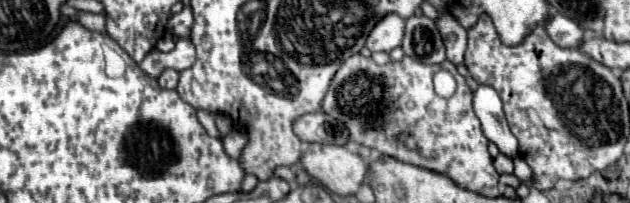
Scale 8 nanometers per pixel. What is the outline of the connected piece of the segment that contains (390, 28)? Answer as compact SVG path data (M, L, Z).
M386 16L382 24L374 26L374 32L370 32L370 40L366 40L366 46L372 52L392 52L394 48L402 46L402 38L406 32L406 20L400 16Z

